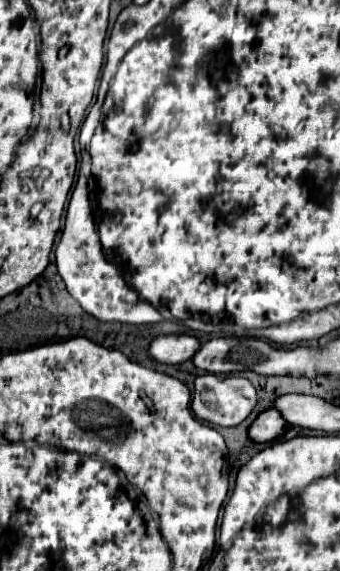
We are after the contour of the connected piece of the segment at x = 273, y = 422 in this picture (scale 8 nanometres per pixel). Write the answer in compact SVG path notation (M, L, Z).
M270 408L256 416L252 426L248 428L248 436L252 438L252 442L270 442L270 440L282 436L286 428L288 428L288 424L282 420L280 412Z

